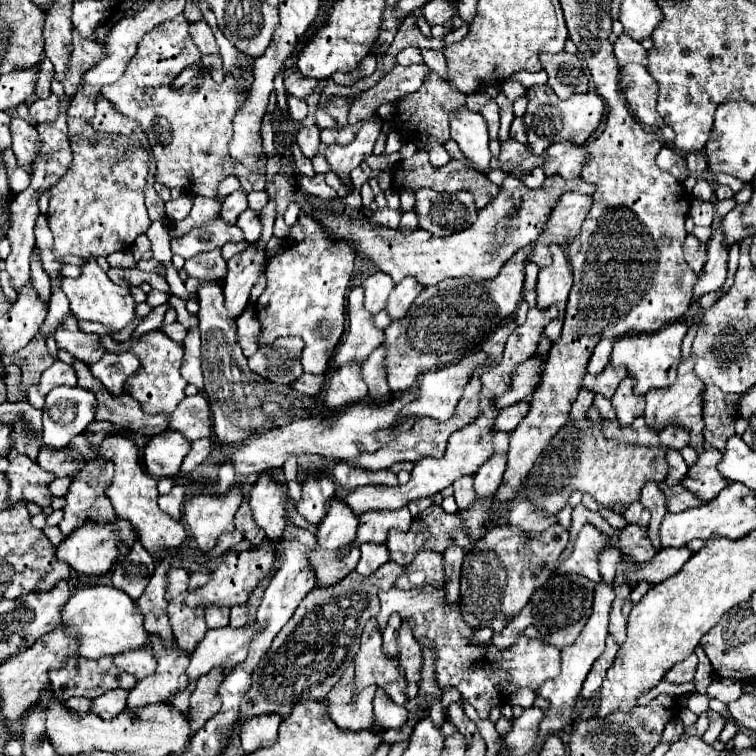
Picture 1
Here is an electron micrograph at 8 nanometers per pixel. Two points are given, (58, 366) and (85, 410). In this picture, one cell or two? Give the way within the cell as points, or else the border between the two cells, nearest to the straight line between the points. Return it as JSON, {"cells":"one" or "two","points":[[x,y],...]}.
{"cells":"two","points":[[45,396],[47,396],[51,392],[51,389],[54,389],[55,387],[61,385],[68,385],[73,387],[77,386]]}

